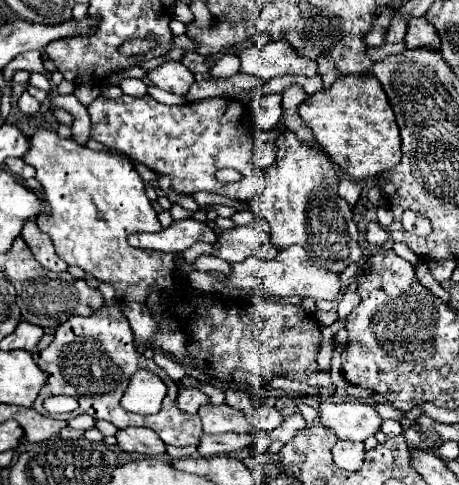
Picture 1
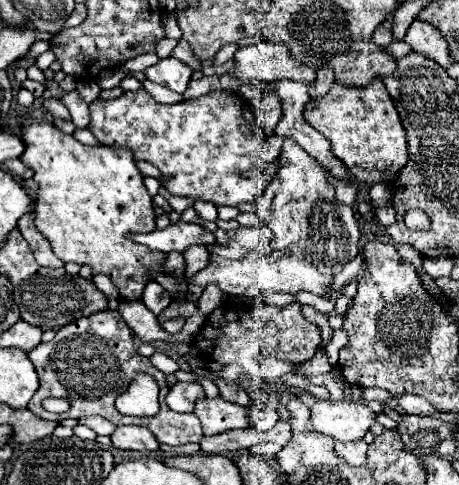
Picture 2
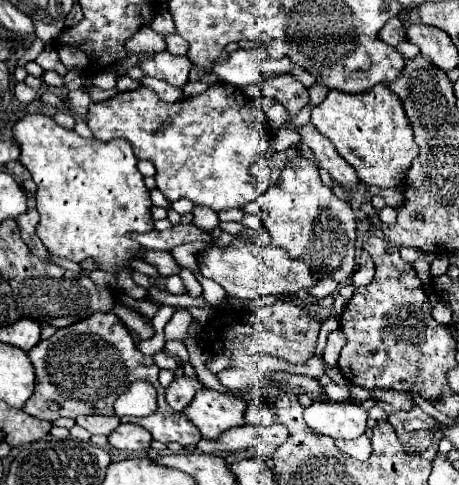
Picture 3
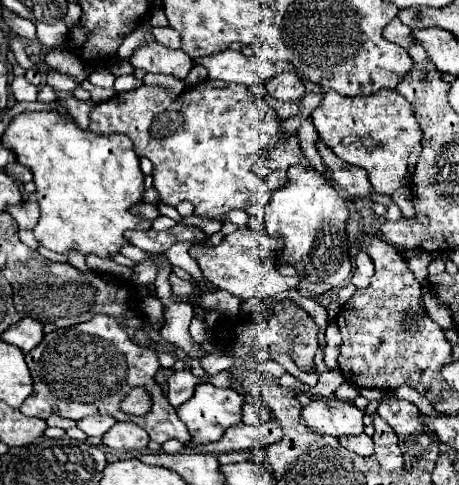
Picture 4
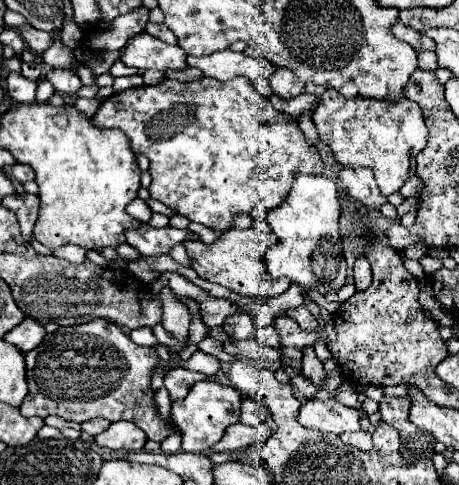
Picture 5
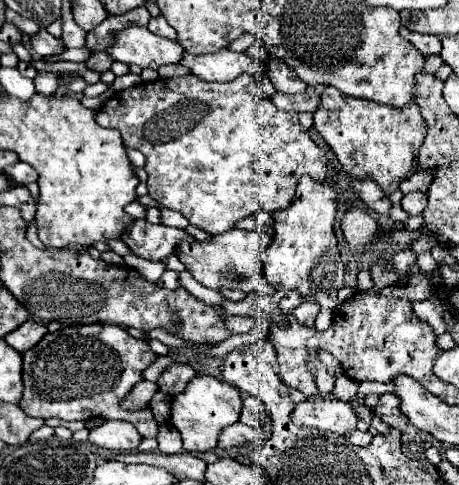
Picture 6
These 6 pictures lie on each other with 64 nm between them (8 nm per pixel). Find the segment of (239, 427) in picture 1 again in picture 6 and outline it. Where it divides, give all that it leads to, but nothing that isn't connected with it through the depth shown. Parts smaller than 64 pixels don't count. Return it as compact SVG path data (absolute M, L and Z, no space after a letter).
M196 376L192 382L188 382L186 390L182 394L176 394L172 398L172 426L182 434L184 452L200 454L206 450L214 450L218 442L218 434L222 428L236 424L242 412L242 398L240 392L230 386L228 382L216 380L212 376Z

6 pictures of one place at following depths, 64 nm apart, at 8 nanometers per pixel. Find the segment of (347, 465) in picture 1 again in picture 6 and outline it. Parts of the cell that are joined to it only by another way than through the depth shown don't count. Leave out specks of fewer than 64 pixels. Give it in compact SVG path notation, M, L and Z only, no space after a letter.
M352 430L346 434L346 440L350 444L356 444L356 446L368 446L370 440L372 440L372 434L370 432L360 432L360 430Z

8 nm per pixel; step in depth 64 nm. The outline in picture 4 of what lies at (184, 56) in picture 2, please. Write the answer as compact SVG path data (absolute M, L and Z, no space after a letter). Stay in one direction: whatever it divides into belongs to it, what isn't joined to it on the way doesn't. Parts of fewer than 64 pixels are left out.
M152 28L152 34L154 34L154 38L156 38L160 44L164 44L166 48L182 48L178 32L172 30L172 28Z

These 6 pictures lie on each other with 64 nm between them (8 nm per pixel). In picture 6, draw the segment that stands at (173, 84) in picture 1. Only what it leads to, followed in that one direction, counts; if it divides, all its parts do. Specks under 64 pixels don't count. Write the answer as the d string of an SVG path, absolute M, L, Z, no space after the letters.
M130 26L116 34L114 46L106 50L114 60L158 70L164 64L180 64L184 48L178 42L160 38L144 26Z

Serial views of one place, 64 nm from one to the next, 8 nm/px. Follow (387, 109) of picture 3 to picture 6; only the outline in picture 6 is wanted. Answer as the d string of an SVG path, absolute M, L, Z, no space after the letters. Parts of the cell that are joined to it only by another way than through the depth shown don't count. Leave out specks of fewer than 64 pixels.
M332 86L322 92L322 102L314 112L314 128L334 150L346 174L354 178L372 176L386 196L396 192L400 182L410 176L420 144L426 136L424 118L414 102L404 108L392 108L372 100L344 96Z

